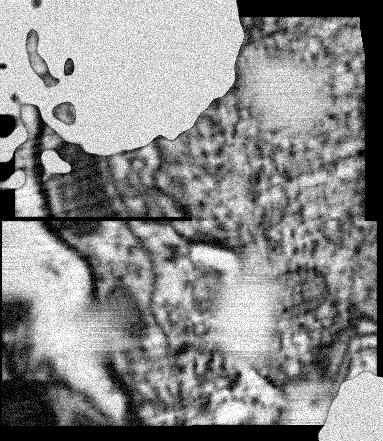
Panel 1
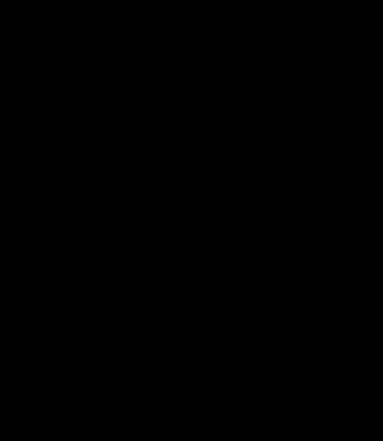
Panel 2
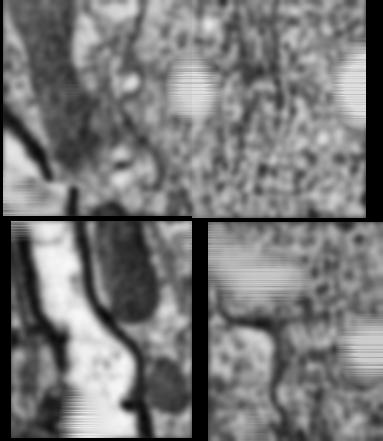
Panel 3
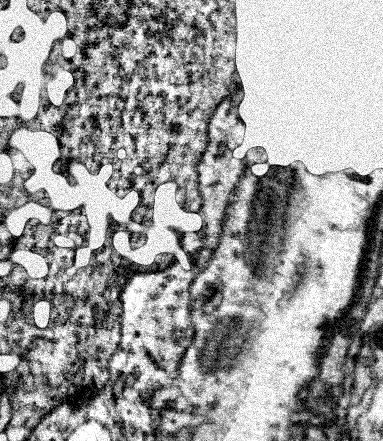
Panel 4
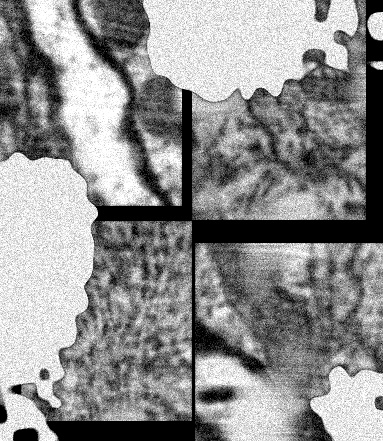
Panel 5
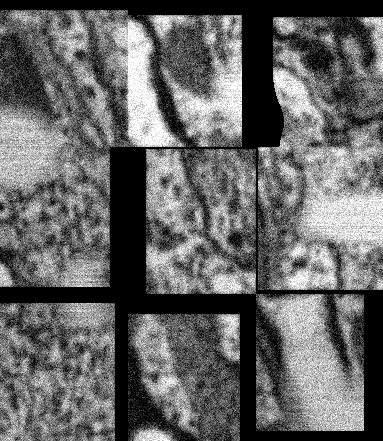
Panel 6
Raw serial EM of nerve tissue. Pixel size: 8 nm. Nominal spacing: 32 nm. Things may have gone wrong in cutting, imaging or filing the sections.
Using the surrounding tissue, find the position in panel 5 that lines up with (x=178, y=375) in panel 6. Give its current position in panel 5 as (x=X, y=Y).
(x=232, y=305)

